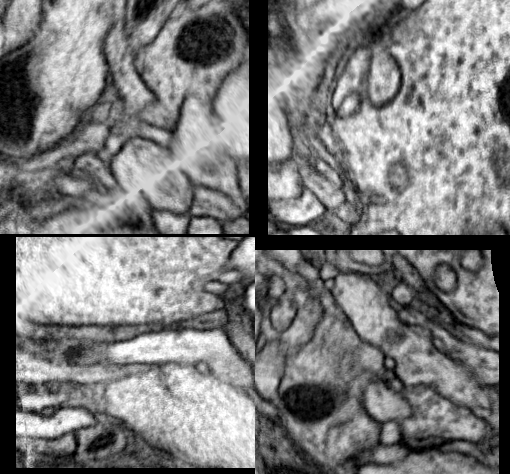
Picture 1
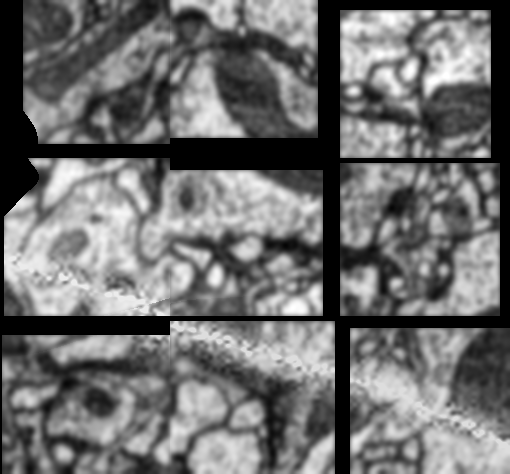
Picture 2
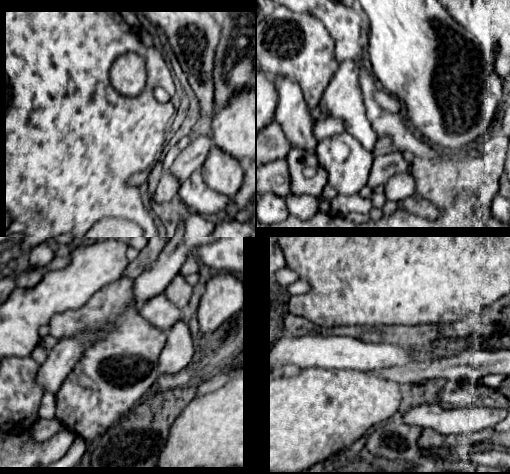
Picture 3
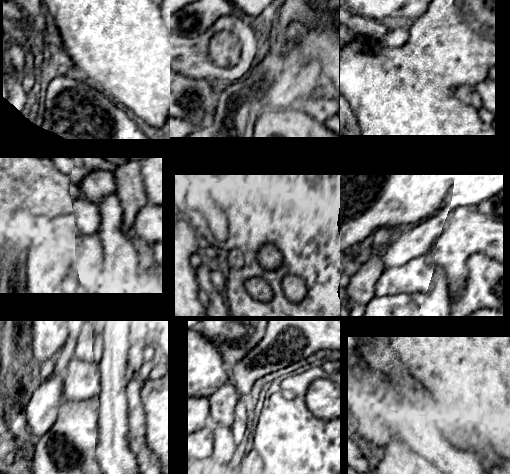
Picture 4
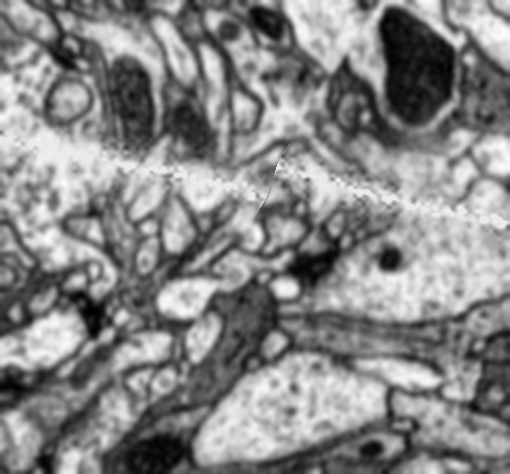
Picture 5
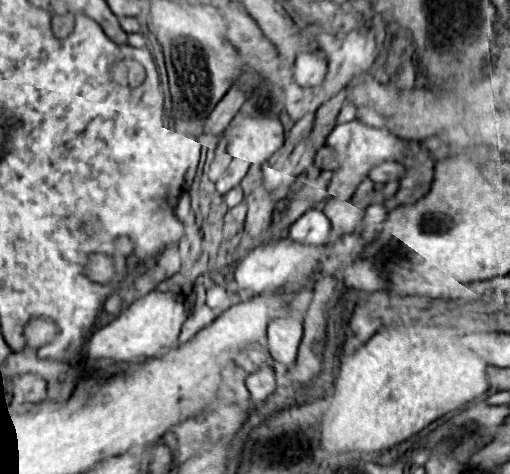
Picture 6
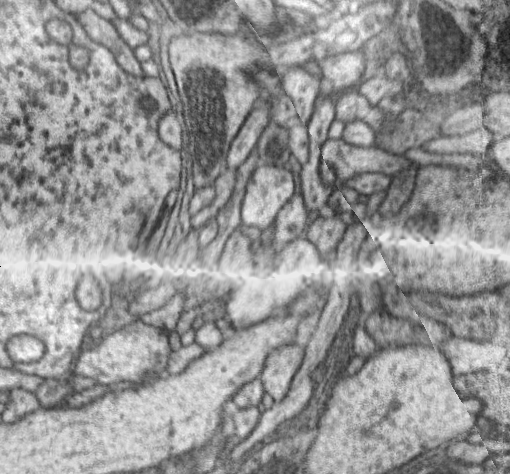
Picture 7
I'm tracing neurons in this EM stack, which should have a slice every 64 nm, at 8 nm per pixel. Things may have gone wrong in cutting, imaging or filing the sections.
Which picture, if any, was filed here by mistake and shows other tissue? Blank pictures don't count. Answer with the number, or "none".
2

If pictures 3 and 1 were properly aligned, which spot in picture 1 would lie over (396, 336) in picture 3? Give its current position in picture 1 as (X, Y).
(95, 336)

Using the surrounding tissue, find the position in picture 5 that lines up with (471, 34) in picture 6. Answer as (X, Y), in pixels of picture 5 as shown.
(436, 93)

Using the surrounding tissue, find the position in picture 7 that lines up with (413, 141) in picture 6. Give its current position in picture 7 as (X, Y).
(399, 153)

